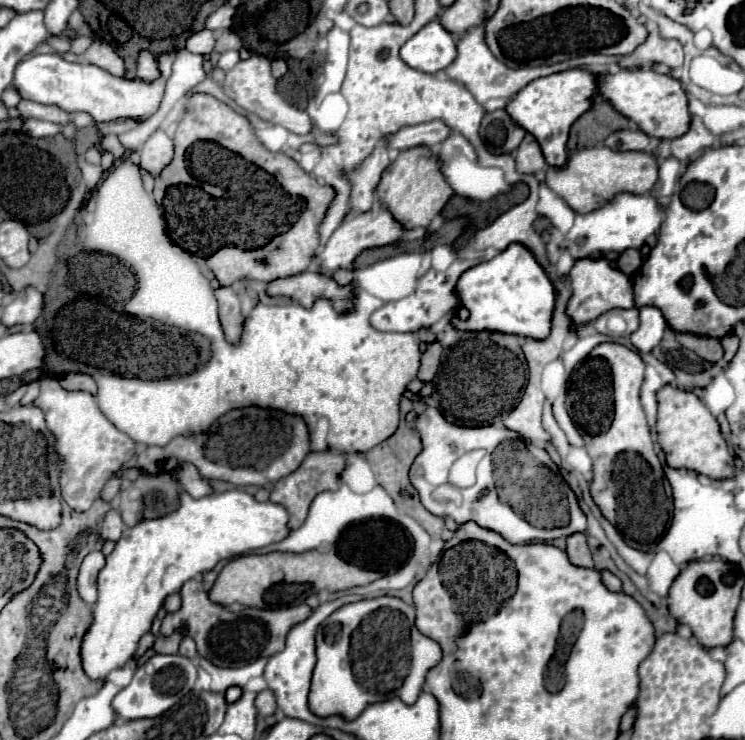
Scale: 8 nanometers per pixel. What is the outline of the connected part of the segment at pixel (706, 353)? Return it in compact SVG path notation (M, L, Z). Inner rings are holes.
M675 334L675 338L689 350L693 350L697 356L709 362L719 362L723 358L723 346L715 338L703 338L703 336L693 336L693 334Z

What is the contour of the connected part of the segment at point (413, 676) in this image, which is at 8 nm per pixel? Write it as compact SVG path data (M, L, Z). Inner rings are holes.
M381 596L373 600L359 600L341 606L333 612L317 630L317 668L313 668L313 680L309 688L309 710L315 716L329 718L341 716L343 720L355 720L369 704L389 700L397 696L403 698L405 704L413 704L423 690L425 676L433 666L441 662L441 646L423 636L415 628L415 608L405 604L401 598Z

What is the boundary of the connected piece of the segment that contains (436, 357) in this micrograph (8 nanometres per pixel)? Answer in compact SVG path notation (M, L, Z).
M431 342L427 346L427 350L421 356L421 370L417 376L421 382L431 382L435 378L441 364L441 354L443 354L443 346L439 342Z

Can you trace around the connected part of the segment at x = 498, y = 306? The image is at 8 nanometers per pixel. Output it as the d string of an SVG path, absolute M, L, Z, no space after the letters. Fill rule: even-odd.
M511 244L493 260L481 262L467 270L457 282L457 294L461 306L471 312L467 322L455 318L455 328L459 330L505 332L535 340L545 340L545 336L549 336L555 288L547 272L533 258L533 252L529 252L523 244Z

